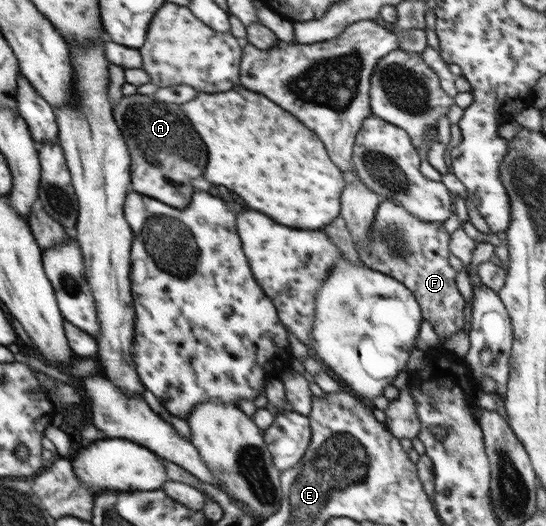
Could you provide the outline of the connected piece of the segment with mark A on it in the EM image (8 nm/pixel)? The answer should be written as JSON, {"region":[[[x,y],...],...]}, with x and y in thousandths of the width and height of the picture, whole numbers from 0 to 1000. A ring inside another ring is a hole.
{"region":[[[255,177],[242,183],[227,183],[220,190],[220,198],[207,205],[207,226],[220,241],[220,251],[227,260],[234,285],[240,297],[240,354],[242,361],[255,365],[256,369],[275,373],[313,392],[326,399],[337,399],[344,388],[348,388],[348,376],[352,376],[352,350],[344,342],[311,342],[308,335],[300,335],[300,316],[297,316],[297,304],[304,304],[300,312],[315,312],[311,304],[326,304],[322,312],[330,312],[333,304],[341,304],[344,312],[355,316],[355,338],[366,338],[374,331],[374,319],[377,319],[377,304],[381,304],[381,289],[377,289],[377,278],[374,270],[366,266],[366,259],[352,247],[352,236],[348,236],[346,224],[341,224],[337,213],[326,205],[326,200],[317,196],[300,196],[282,190],[286,183],[260,183]],[[315,289],[326,293],[326,300],[315,297]]]}

